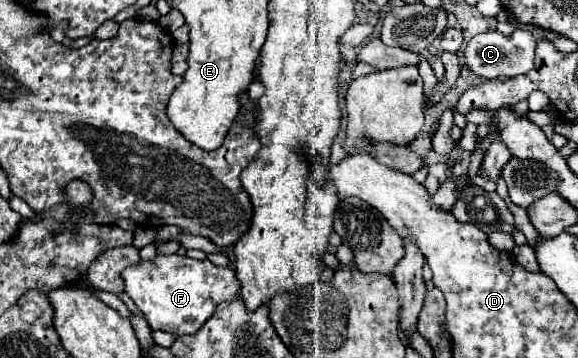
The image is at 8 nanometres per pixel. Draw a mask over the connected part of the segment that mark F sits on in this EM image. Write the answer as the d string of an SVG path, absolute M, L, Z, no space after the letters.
M157 254L151 262L139 262L121 272L125 292L131 296L135 306L141 310L151 330L163 330L173 336L195 334L205 320L211 318L217 302L237 298L241 284L231 268L215 266L209 260L193 260L179 254Z

